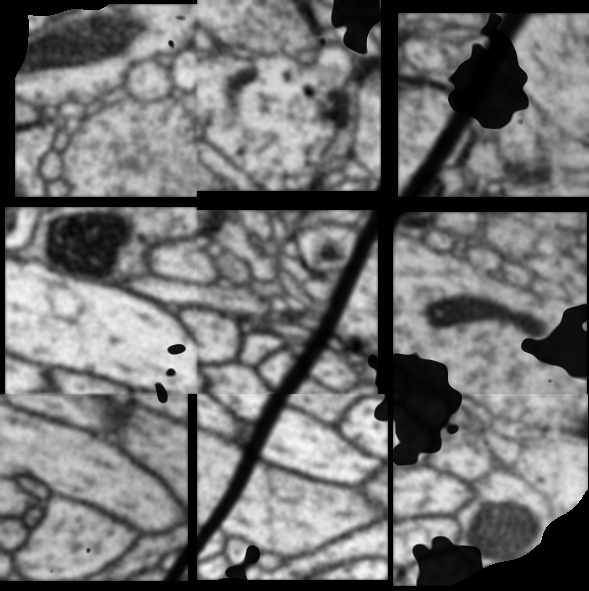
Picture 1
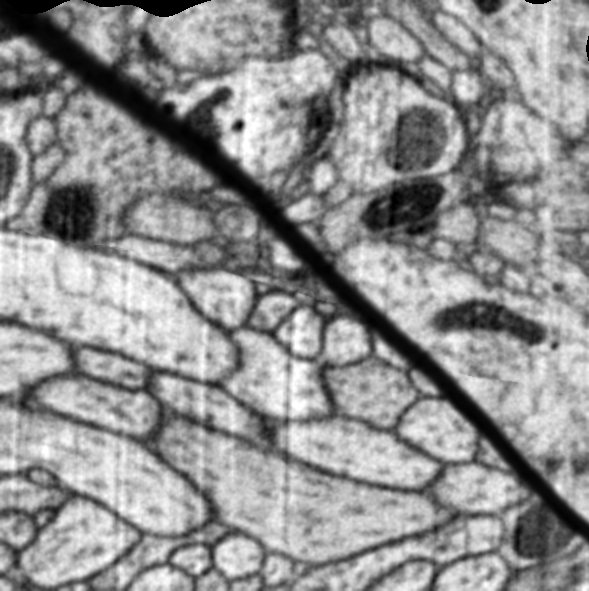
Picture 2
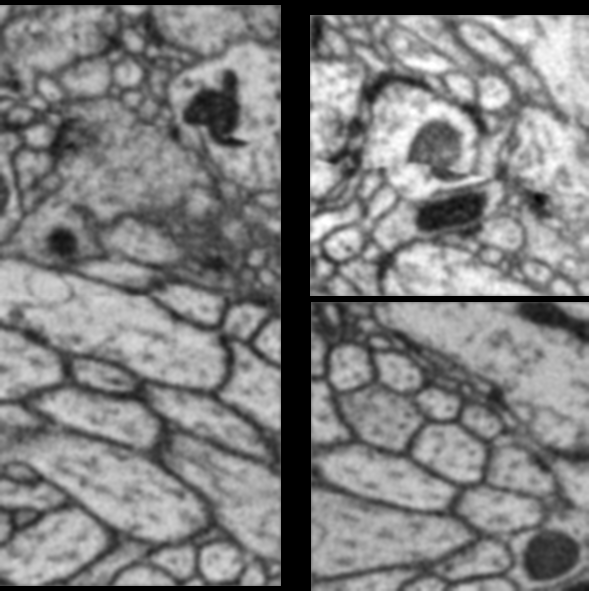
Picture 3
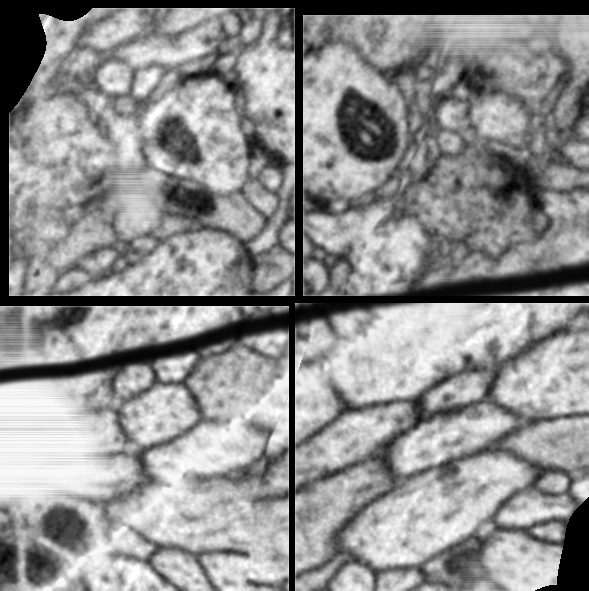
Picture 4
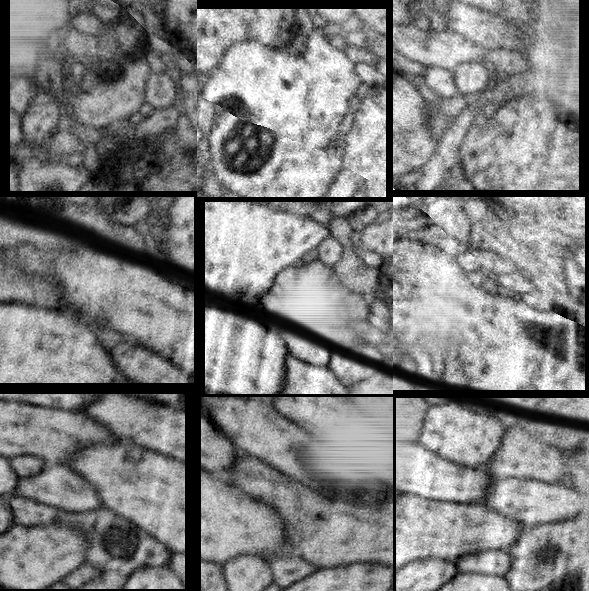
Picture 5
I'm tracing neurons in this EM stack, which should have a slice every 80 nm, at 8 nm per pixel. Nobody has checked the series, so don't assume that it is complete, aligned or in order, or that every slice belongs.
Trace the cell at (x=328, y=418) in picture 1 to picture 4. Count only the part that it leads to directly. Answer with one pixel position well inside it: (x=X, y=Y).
(x=224, y=383)

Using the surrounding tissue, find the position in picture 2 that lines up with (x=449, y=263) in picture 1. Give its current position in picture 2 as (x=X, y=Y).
(x=447, y=270)

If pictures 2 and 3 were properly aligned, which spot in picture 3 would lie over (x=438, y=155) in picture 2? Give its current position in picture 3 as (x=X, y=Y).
(x=459, y=161)

